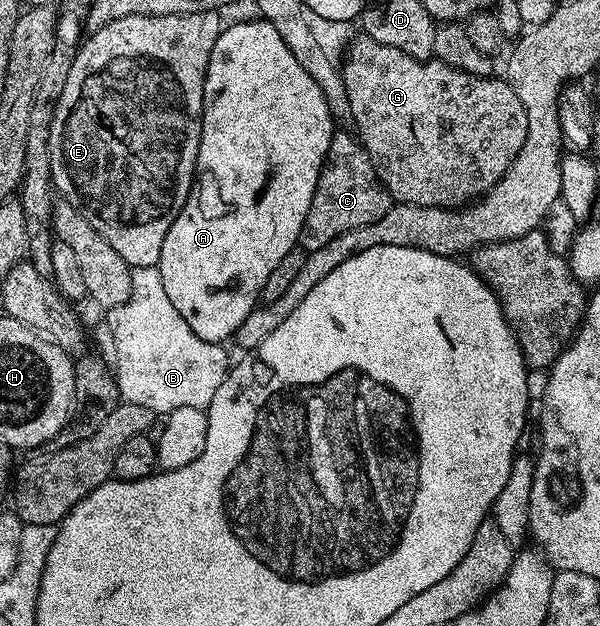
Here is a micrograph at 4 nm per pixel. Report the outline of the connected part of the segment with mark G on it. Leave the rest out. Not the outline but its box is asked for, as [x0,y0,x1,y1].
[340,34,527,209]

